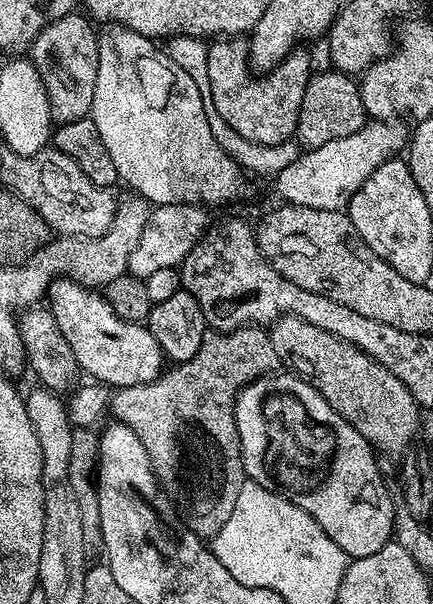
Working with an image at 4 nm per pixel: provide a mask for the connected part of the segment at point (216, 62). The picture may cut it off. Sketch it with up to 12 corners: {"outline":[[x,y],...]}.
{"outline":[[243,37],[208,46],[218,116],[277,146],[296,133],[312,58],[257,76]]}

